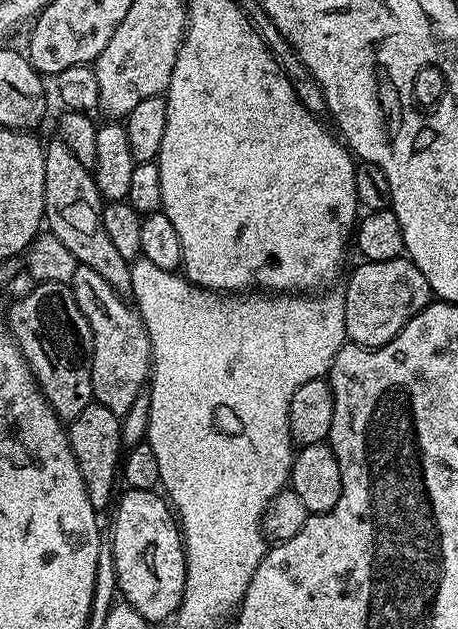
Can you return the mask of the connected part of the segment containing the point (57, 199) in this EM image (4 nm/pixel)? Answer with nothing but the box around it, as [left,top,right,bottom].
[43,138,133,294]

